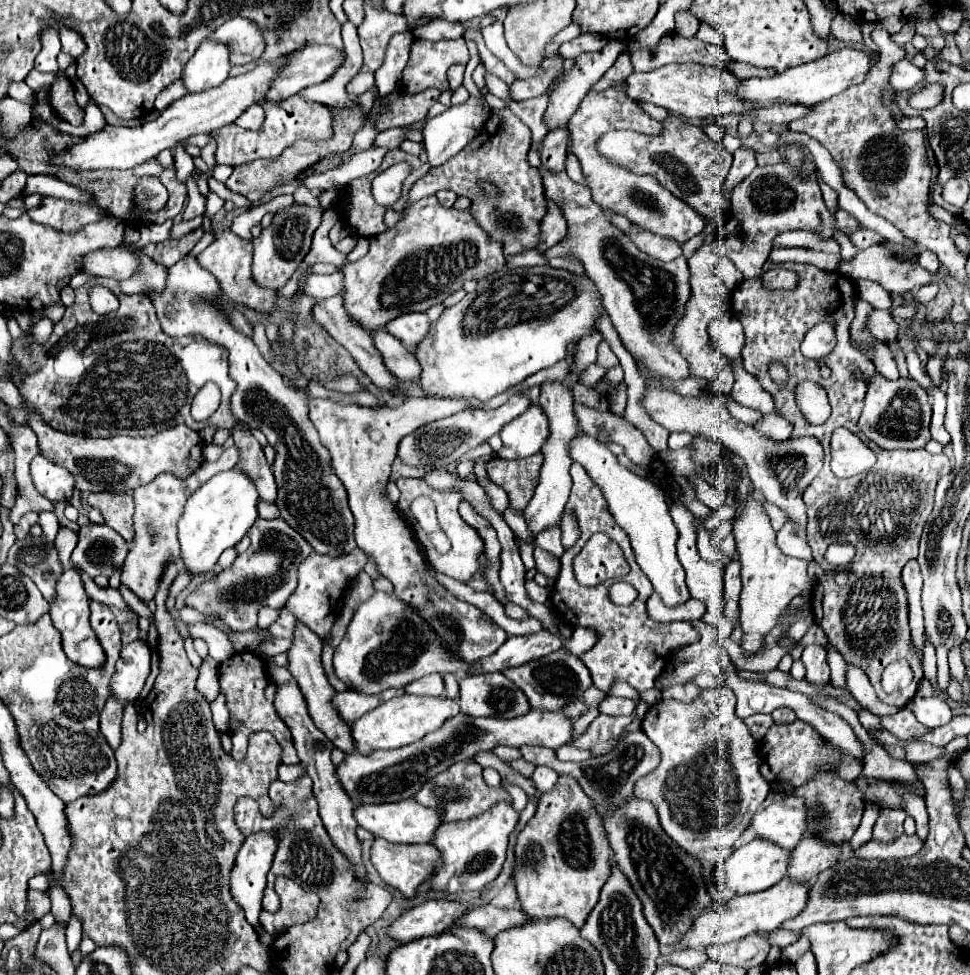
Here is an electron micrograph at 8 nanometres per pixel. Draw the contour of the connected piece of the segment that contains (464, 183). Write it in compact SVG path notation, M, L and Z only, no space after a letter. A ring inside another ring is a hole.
M497 109L491 113L489 121L481 129L481 135L469 143L463 151L453 155L441 167L433 167L423 179L419 179L409 191L409 203L435 195L441 189L449 189L457 195L471 199L473 219L491 237L503 243L503 255L513 257L527 249L539 245L539 209L547 209L547 199L543 195L539 169L527 163L527 151L531 147L529 127L515 117L509 109ZM481 183L491 183L497 189L495 197L485 195Z

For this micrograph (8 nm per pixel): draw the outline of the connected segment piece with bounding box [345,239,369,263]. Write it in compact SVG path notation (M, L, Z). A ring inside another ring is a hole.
M359 239L359 241L357 241L357 245L355 245L355 249L347 255L345 263L353 263L353 261L361 259L361 257L367 253L367 249L369 249L369 239Z

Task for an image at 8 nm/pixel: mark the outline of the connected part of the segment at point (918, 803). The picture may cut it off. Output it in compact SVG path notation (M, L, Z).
M915 799L909 803L907 807L907 813L915 819L917 823L917 837L919 839L927 839L927 831L929 831L929 815L927 815L927 807L925 807L925 801L921 799Z

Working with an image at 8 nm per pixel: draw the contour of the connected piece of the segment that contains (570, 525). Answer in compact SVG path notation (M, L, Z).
M567 511L563 515L561 531L563 531L563 545L565 545L565 549L579 539L579 525L577 525L577 519L575 519L575 515L571 511Z

